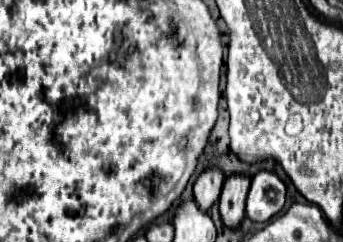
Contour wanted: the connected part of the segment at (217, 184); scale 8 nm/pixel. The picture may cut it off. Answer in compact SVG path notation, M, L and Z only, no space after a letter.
M208 168L202 172L194 184L194 200L200 206L200 210L210 212L210 208L216 204L224 184L224 174L218 168Z

